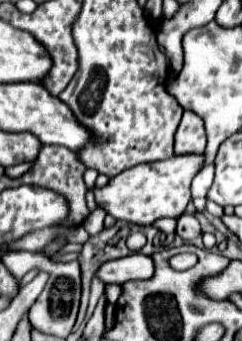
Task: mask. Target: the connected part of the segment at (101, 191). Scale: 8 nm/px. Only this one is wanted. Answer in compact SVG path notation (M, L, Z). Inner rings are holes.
M176 155L172 159L136 165L112 177L106 187L94 186L93 193L96 207L102 207L114 219L152 225L160 217L180 217L190 201L190 181L200 171L204 157L202 155Z

